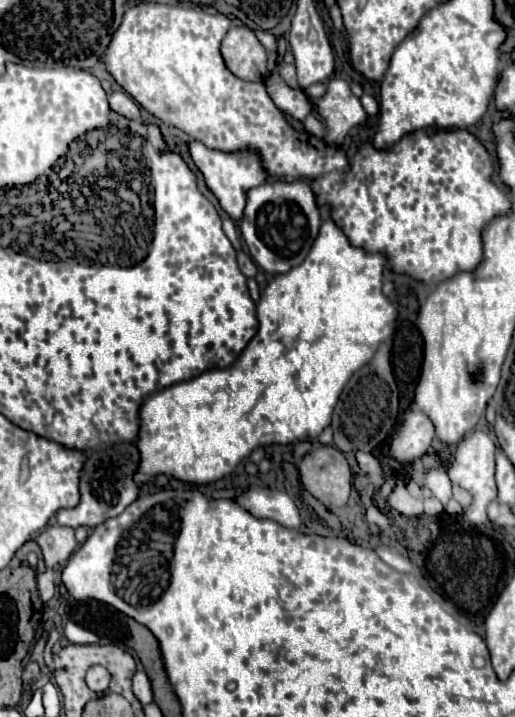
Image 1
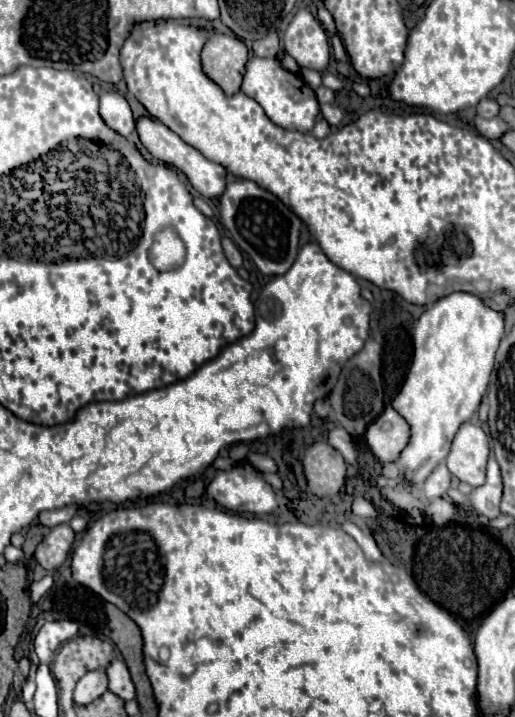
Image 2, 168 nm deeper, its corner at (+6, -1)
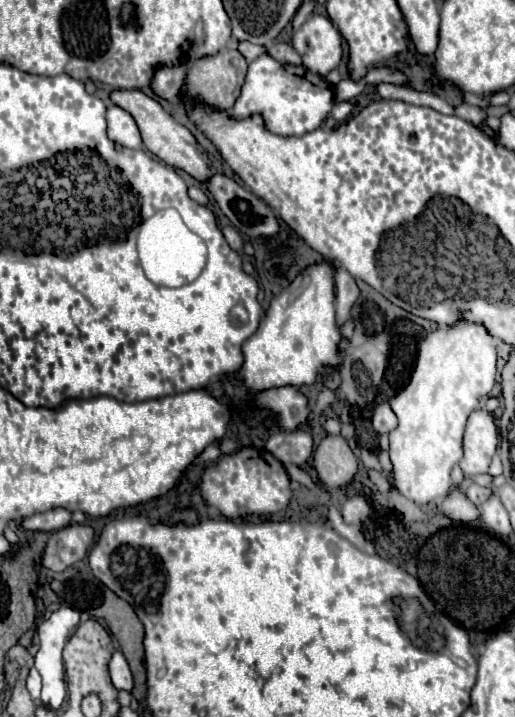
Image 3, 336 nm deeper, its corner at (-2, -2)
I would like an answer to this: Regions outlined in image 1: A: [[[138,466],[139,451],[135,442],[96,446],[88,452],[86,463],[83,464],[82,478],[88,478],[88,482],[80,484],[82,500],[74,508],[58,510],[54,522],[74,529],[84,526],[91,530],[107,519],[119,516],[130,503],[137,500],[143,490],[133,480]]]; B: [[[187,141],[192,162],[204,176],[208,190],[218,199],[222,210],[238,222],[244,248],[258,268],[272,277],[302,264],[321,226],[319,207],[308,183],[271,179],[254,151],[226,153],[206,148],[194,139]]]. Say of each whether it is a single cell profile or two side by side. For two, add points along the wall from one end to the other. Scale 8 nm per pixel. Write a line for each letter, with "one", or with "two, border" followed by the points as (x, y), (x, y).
A: one
B: two, border (269, 178), (246, 192), (245, 204), (238, 222)

